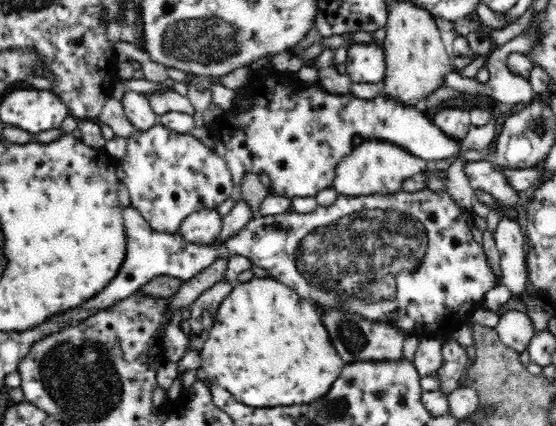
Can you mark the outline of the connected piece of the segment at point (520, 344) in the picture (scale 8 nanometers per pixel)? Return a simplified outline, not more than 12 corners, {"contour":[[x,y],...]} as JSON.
{"contour":[[519,310],[503,312],[495,329],[517,352],[535,335],[533,319]]}

